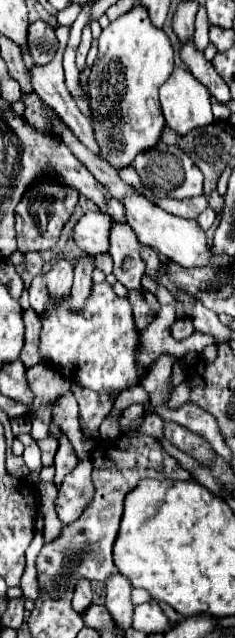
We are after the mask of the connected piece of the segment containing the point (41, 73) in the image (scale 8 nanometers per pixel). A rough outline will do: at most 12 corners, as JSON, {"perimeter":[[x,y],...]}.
{"perimeter":[[70,27],[56,30],[52,63],[30,71],[36,95],[94,153],[90,121],[64,85],[63,53]]}

